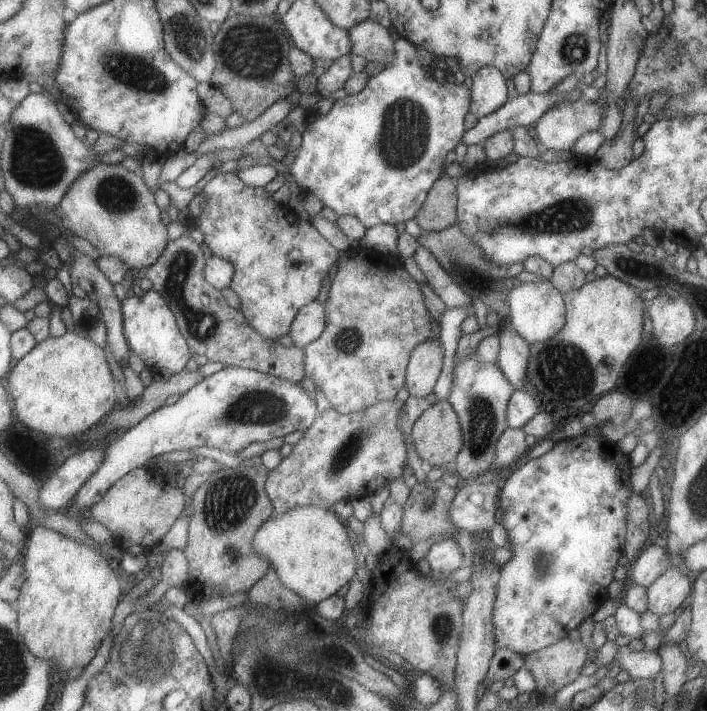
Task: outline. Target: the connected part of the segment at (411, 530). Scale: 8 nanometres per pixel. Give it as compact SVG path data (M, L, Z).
M442 478L436 481L417 482L403 504L403 522L398 536L391 538L392 542L404 534L412 537L415 542L425 540L433 536L435 540L454 539L452 534L458 529L449 519L451 500L457 495L457 489L448 486Z

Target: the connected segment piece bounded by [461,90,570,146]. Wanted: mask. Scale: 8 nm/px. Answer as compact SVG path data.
M530 90L526 94L518 95L507 100L496 112L480 117L478 124L465 131L461 142L471 144L484 144L485 140L494 133L520 125L530 127L552 106L562 101L570 101L565 94L550 95L548 93L535 93Z

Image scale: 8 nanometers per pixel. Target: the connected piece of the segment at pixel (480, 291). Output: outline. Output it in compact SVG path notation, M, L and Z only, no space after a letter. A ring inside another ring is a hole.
M454 223L441 231L424 231L416 239L424 245L442 265L442 268L454 279L454 282L472 299L480 297L482 302L492 311L496 312L499 319L509 316L508 295L511 287L519 284L516 278L506 278L508 268L500 265L494 266L483 253L483 250L469 239L458 223Z

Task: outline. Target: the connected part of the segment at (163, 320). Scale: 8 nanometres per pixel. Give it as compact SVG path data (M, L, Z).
M154 289L148 291L137 291L136 295L128 296L121 301L121 309L123 312L123 329L126 340L131 350L134 350L138 356L144 361L144 364L153 374L158 374L160 370L171 370L174 373L180 372L186 368L186 362L193 355L191 348L188 346L187 340L182 336L179 326L177 325L174 313L170 310L168 303Z

